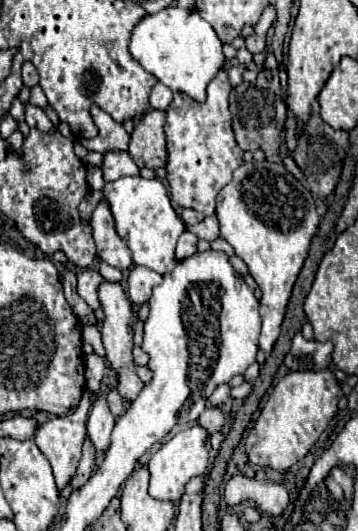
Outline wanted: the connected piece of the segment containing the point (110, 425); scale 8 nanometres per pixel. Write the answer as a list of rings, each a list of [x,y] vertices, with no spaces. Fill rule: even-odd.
[[[98,393],[94,403],[92,403],[92,409],[90,409],[90,415],[88,415],[88,423],[86,423],[86,433],[88,437],[92,439],[96,451],[106,451],[108,445],[110,445],[110,433],[114,429],[114,415],[108,407],[108,401],[106,401],[106,393]]]

